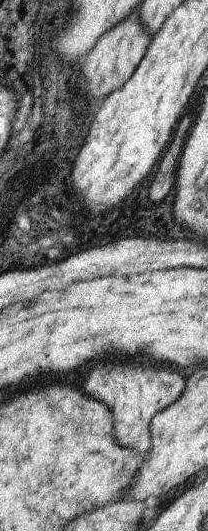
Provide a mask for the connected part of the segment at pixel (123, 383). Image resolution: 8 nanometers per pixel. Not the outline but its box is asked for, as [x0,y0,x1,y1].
[85,361,184,456]

